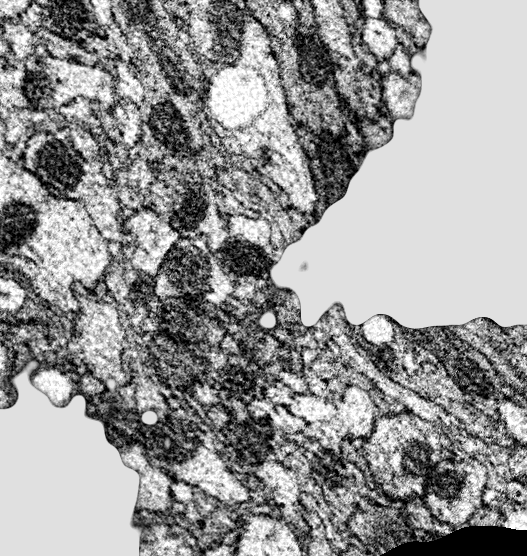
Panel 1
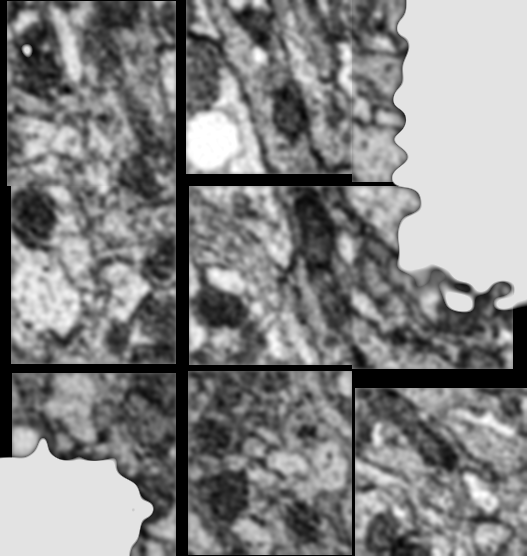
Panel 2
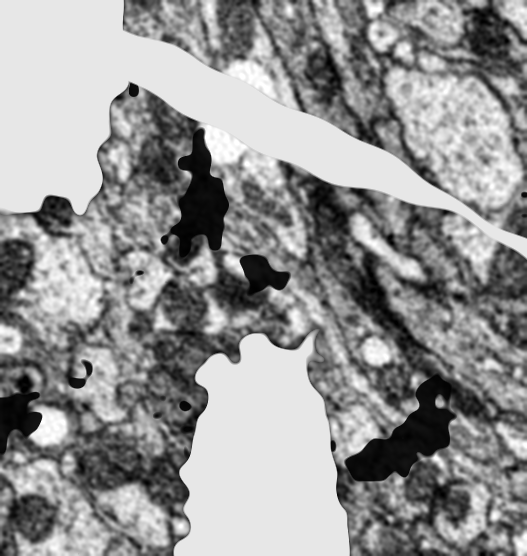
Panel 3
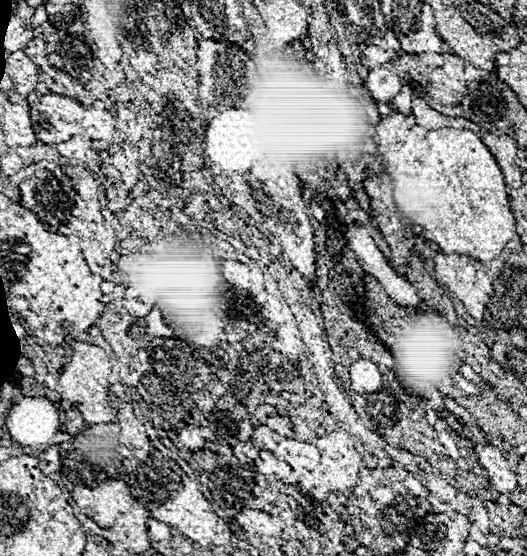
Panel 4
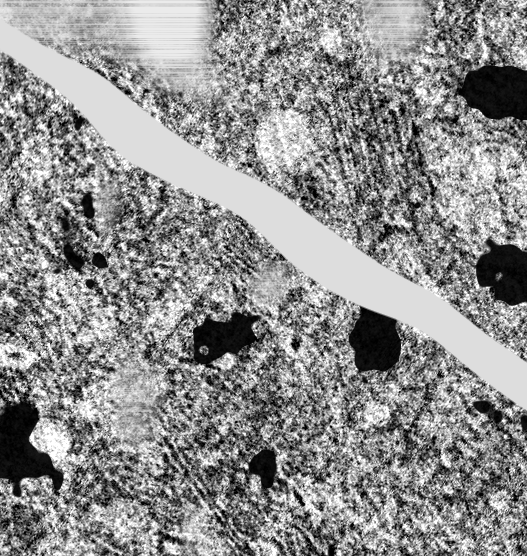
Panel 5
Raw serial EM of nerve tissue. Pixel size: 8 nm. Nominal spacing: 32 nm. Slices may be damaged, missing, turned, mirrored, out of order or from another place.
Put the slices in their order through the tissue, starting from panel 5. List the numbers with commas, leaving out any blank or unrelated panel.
5, 4, 3, 2, 1

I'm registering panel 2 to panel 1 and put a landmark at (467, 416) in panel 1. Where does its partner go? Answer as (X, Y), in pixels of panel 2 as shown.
(432, 490)

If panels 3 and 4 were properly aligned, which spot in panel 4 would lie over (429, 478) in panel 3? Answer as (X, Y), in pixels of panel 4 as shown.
(406, 509)

